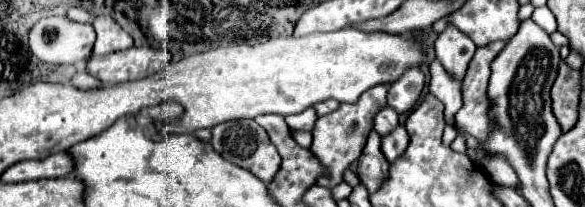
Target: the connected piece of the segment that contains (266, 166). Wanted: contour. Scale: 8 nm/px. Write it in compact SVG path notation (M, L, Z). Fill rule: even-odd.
M238 119L238 121L220 123L220 125L212 127L212 147L226 161L236 163L248 171L254 171L254 175L266 183L270 183L280 169L280 155L278 155L276 147L270 143L266 131L254 119Z

